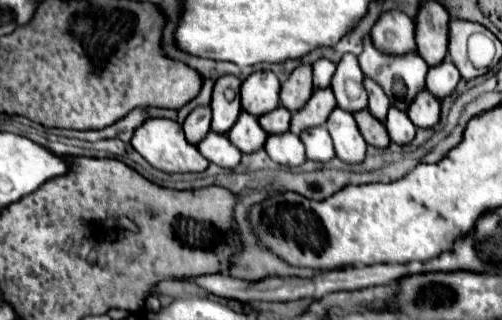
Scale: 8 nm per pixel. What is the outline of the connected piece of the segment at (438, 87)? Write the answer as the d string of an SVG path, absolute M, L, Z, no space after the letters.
M446 58L444 62L436 64L436 66L430 66L428 68L428 76L426 76L426 88L430 92L434 92L434 96L438 96L440 100L448 94L454 92L458 80L460 80L460 72L458 68Z

